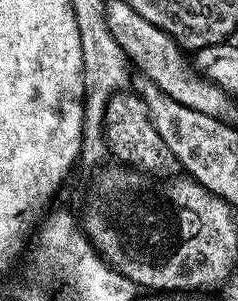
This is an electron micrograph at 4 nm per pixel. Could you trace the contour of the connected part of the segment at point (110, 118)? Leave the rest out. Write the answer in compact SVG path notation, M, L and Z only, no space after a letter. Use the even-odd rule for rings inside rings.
M124 90L114 93L107 102L104 124L104 138L108 155L118 165L136 168L154 178L168 178L178 171L175 154L167 150L167 142L159 138L159 130L151 122L145 102L134 91Z

